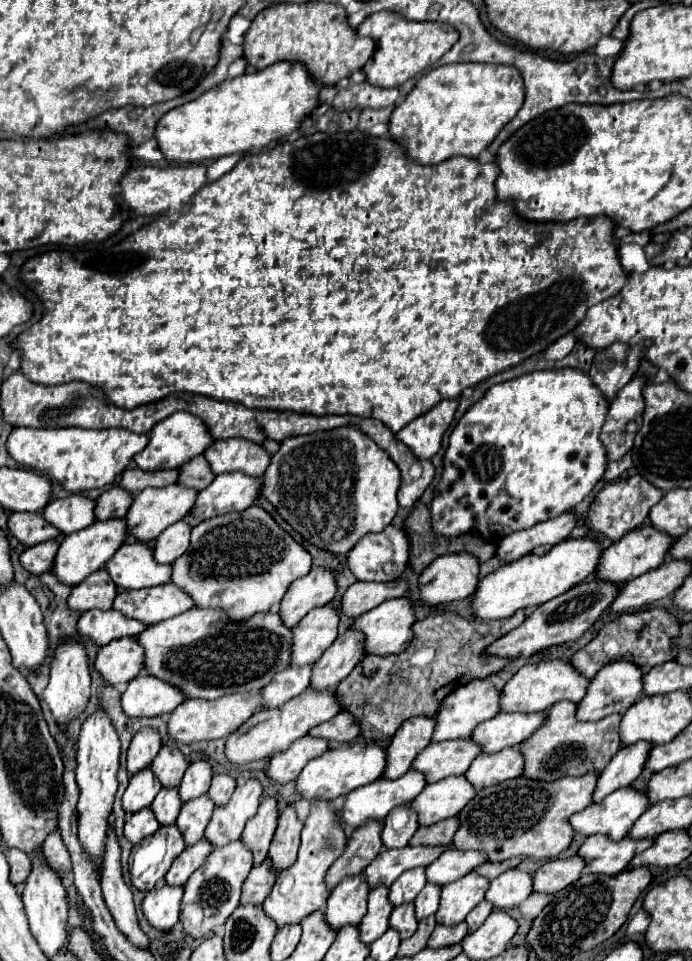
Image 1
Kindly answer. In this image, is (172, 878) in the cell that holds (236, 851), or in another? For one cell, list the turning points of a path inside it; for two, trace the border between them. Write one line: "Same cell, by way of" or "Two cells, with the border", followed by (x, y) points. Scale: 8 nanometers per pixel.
Two cells, with the border (184, 885), (186, 885), (188, 878), (204, 865), (213, 847)

